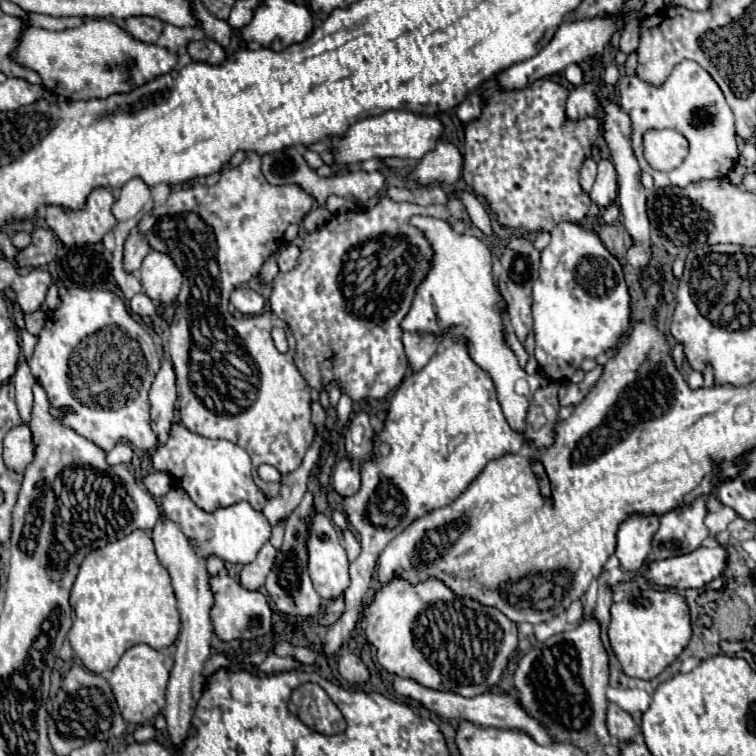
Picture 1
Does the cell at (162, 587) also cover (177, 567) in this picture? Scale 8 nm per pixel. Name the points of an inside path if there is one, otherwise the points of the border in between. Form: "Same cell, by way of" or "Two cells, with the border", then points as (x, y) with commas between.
Two cells, with the border (150, 532), (159, 561), (170, 575), (180, 615), (180, 633), (173, 648)

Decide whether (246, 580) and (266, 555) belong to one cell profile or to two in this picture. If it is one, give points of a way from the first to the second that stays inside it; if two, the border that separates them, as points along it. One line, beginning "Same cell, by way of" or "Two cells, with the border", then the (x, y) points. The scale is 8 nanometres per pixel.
Same cell, by way of (260, 572)

